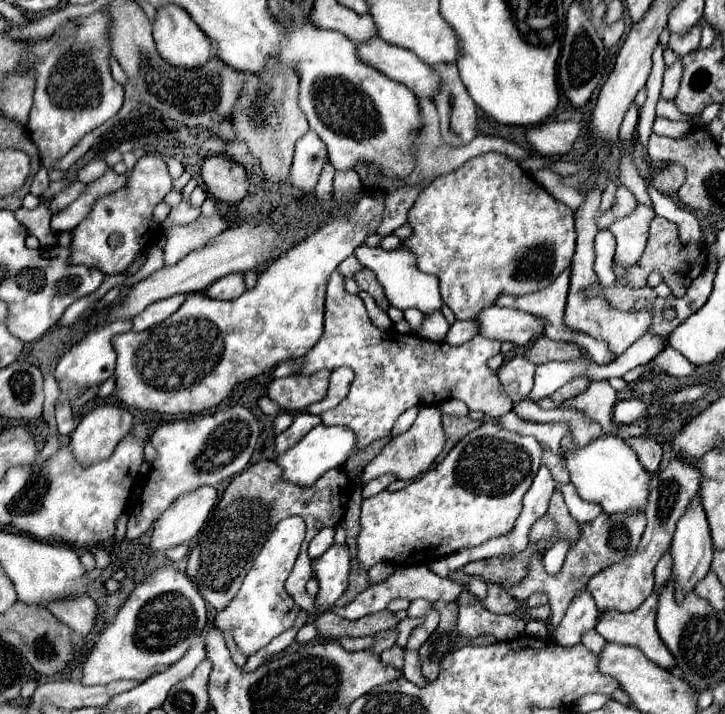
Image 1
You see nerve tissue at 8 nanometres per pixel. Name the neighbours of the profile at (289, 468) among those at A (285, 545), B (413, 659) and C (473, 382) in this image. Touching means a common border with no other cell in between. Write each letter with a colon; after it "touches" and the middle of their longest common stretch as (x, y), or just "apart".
A: apart
B: apart
C: touches (346, 427)

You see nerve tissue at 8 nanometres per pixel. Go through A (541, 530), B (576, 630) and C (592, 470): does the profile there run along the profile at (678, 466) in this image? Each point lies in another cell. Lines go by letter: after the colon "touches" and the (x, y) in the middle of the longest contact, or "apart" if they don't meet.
A: apart
B: touches (594, 601)
C: touches (649, 493)

